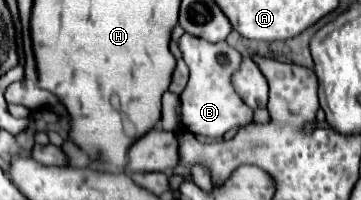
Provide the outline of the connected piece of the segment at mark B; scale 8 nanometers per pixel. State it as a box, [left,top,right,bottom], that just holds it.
[178,34,252,138]

